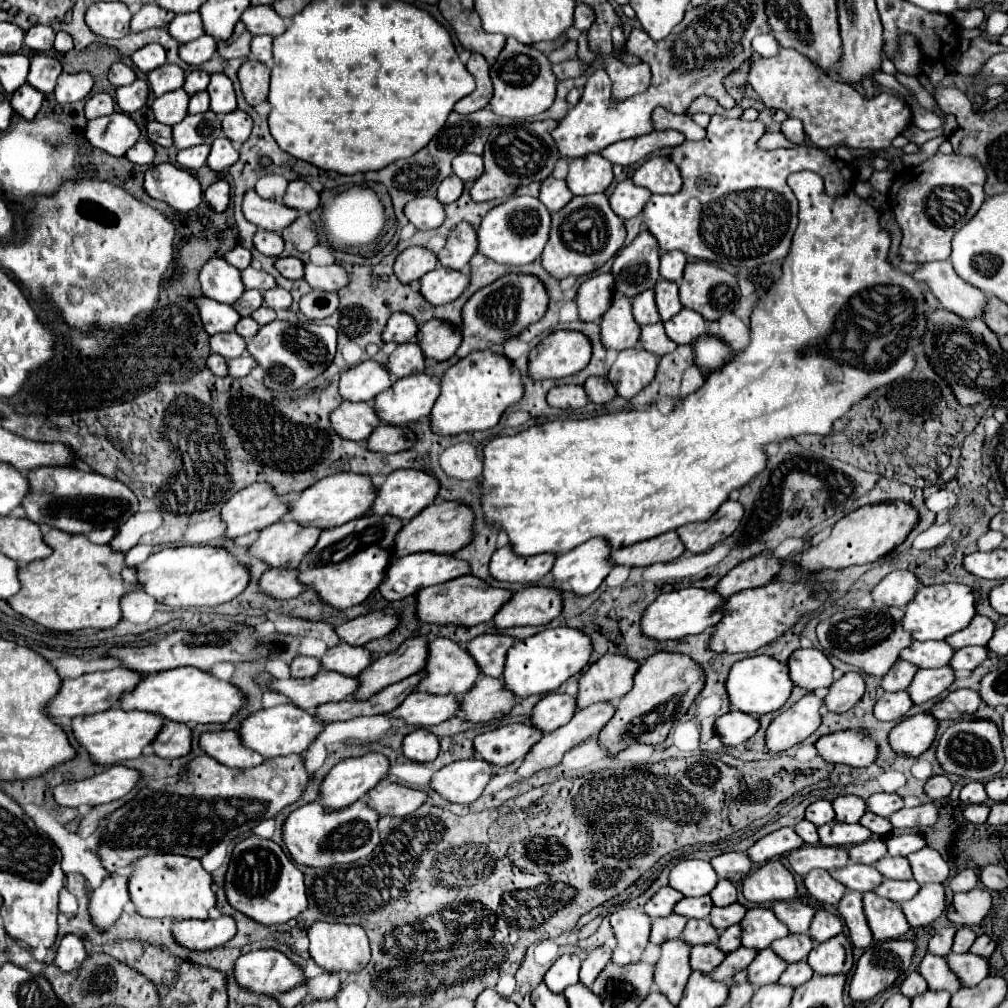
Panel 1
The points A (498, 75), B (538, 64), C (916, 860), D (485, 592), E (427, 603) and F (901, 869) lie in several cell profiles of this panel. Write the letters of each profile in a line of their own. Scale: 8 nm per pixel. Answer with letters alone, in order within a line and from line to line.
A B
C
D E
F

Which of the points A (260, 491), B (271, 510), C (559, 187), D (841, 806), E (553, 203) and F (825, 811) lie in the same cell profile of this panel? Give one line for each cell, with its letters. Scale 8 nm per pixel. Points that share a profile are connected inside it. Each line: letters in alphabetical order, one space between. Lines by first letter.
A B
C E
D
F

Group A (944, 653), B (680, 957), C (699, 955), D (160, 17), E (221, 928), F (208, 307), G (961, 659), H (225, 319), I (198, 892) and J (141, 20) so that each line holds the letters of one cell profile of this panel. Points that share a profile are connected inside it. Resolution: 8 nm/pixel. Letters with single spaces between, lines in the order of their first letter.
A
B
C
D J
E
F H
G
I

